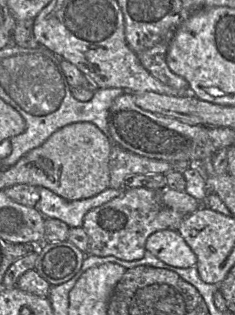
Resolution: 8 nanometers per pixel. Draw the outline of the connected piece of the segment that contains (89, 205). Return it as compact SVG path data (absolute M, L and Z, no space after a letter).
M38 187L40 199L36 208L45 218L59 219L70 228L82 227L85 215L92 209L99 207L123 194L126 188L108 188L100 194L82 200L67 200L53 191Z

